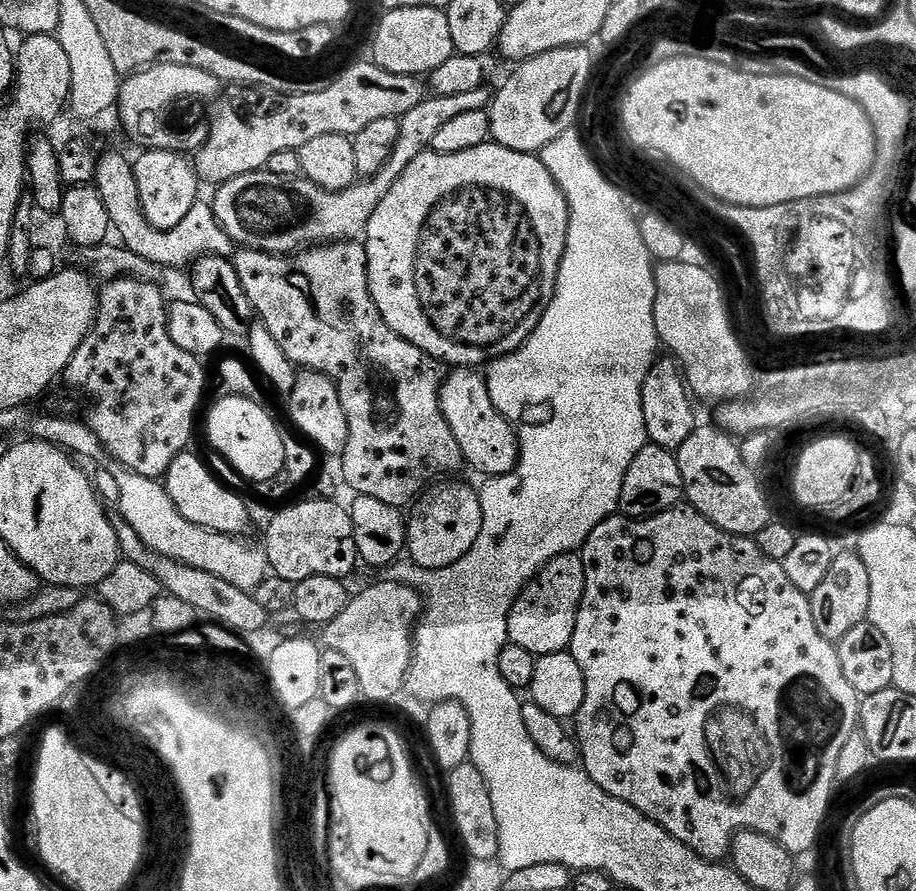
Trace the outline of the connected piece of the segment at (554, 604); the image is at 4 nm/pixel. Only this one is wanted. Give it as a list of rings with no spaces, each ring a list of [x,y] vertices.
[[[567,552],[554,558],[526,585],[514,602],[508,619],[509,641],[522,646],[522,650],[537,658],[569,651],[583,597],[583,555]]]

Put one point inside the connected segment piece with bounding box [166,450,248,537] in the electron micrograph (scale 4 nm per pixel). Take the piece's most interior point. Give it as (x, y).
(200, 498)

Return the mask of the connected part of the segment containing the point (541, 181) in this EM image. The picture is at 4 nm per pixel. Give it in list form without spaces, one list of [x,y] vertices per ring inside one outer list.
[[[489,142],[482,146],[474,146],[474,150],[462,150],[462,154],[442,154],[441,152],[423,152],[390,186],[386,198],[378,202],[374,214],[368,223],[366,247],[368,249],[368,285],[374,298],[374,306],[382,314],[386,326],[394,330],[406,342],[418,346],[426,354],[430,354],[441,365],[448,364],[452,368],[475,369],[476,364],[487,365],[500,356],[518,350],[534,334],[538,322],[542,322],[542,314],[550,306],[556,293],[558,272],[562,266],[562,258],[566,250],[566,238],[570,226],[570,210],[558,182],[546,170],[539,155],[530,152],[515,152],[506,146]]]

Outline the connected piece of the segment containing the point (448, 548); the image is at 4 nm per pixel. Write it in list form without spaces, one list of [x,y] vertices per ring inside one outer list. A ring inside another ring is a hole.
[[[464,484],[432,486],[415,501],[408,521],[407,555],[418,568],[445,568],[462,558],[482,534],[480,493]],[[440,487],[441,488],[436,488]],[[412,555],[412,556],[411,556]]]

